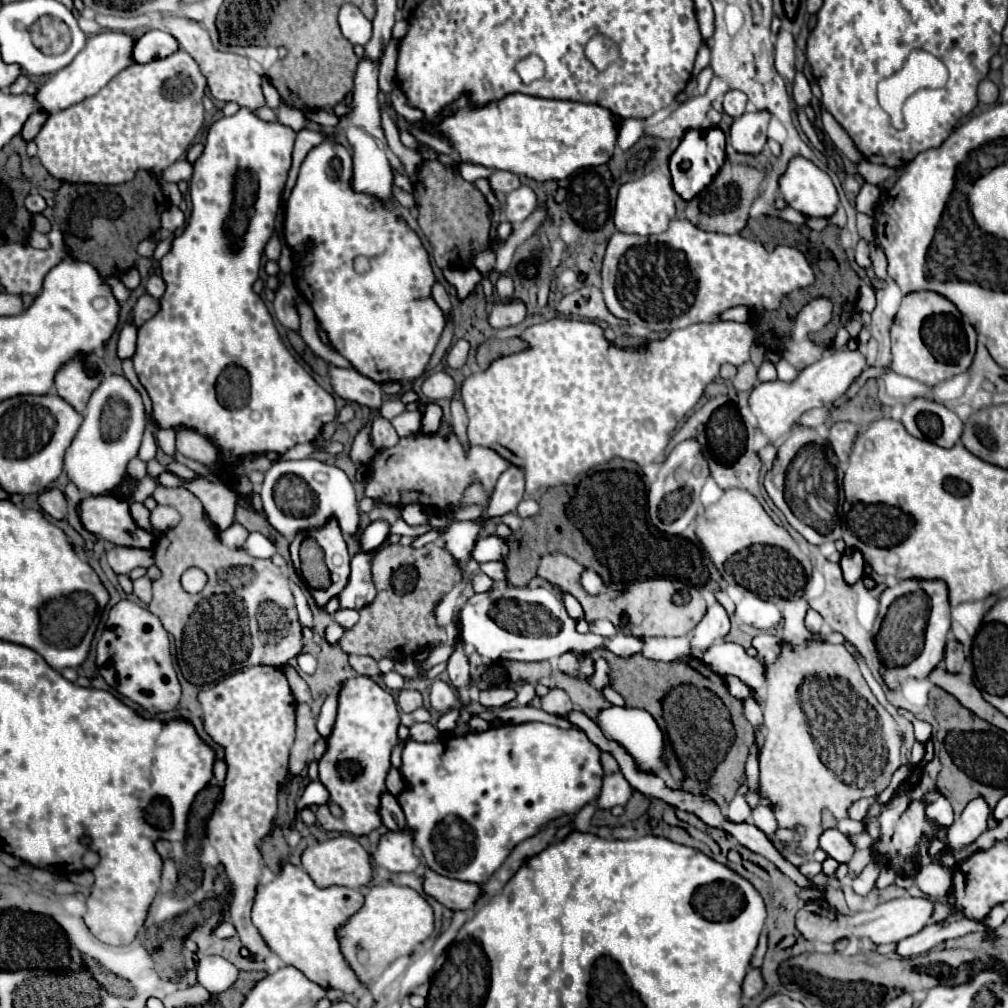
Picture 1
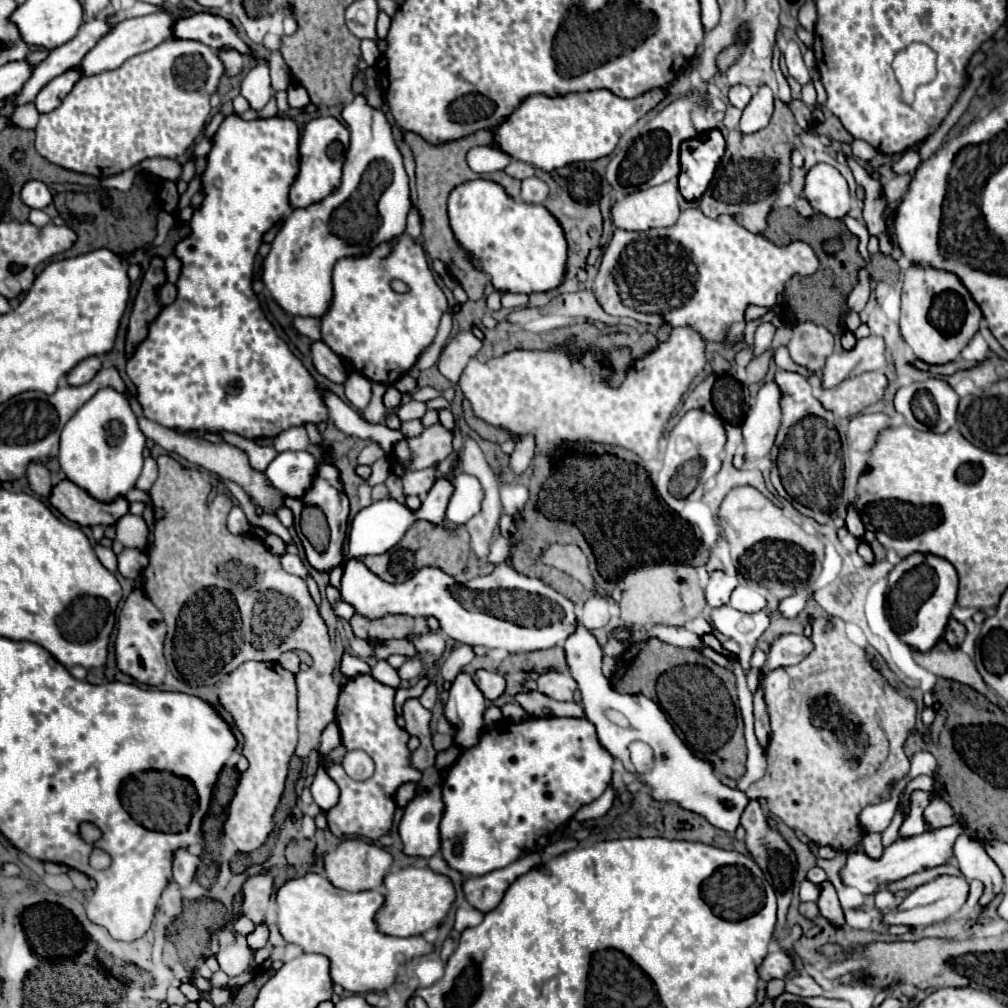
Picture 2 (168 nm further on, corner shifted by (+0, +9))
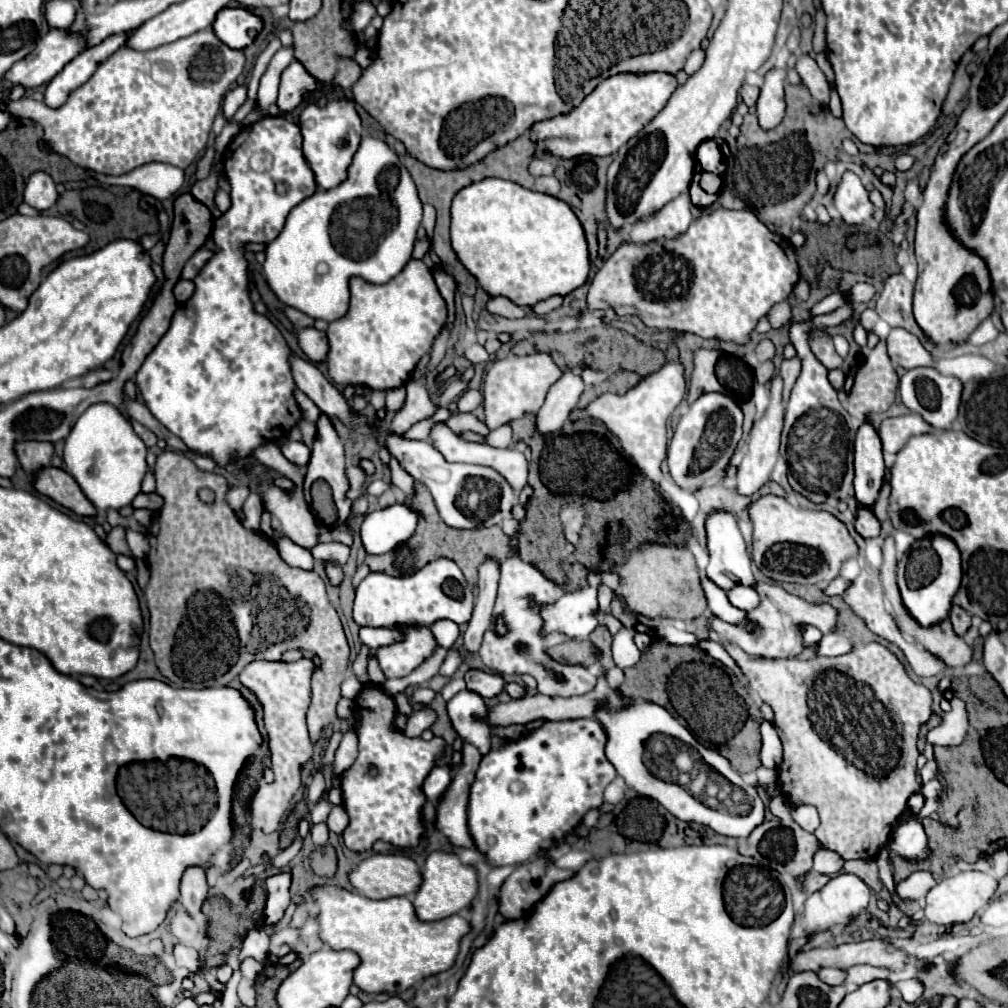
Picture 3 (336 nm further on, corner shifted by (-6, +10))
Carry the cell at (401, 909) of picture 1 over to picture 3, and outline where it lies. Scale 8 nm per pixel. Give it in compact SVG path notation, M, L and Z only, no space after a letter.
M431 852L425 860L425 866L419 870L421 872L421 886L415 892L415 914L421 922L435 922L435 920L443 920L449 918L453 914L457 914L459 910L467 908L475 894L477 894L477 872L467 866L461 864L457 856L453 854L443 854L443 852Z

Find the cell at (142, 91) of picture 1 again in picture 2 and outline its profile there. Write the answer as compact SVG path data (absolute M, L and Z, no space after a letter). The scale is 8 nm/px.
M191 39L163 41L159 47L127 59L113 71L103 71L103 75L83 75L55 111L39 117L35 127L35 149L55 165L93 177L123 173L151 157L179 159L203 133L211 111L209 99L217 91L221 77L223 61L211 47Z

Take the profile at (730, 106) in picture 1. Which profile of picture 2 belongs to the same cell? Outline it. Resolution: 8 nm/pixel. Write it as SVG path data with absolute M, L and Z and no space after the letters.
M733 85L729 89L729 101L737 109L745 109L745 105L751 101L751 89L745 85Z

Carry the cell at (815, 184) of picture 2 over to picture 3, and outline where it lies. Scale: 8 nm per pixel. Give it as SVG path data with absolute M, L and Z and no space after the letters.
M845 172L841 176L833 194L833 206L839 210L845 224L861 224L873 214L869 194L861 184L859 176L855 176L853 172Z

